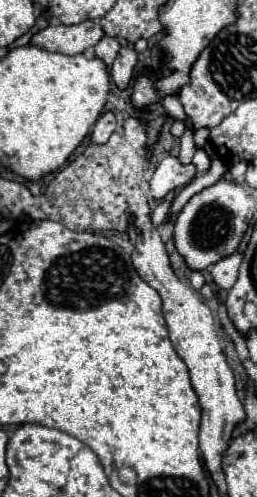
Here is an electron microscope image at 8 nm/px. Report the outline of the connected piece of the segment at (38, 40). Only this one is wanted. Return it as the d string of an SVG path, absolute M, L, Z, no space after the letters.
M87 20L75 26L47 26L33 36L33 44L43 46L49 52L61 52L67 56L81 54L85 48L95 46L105 36L99 22Z

